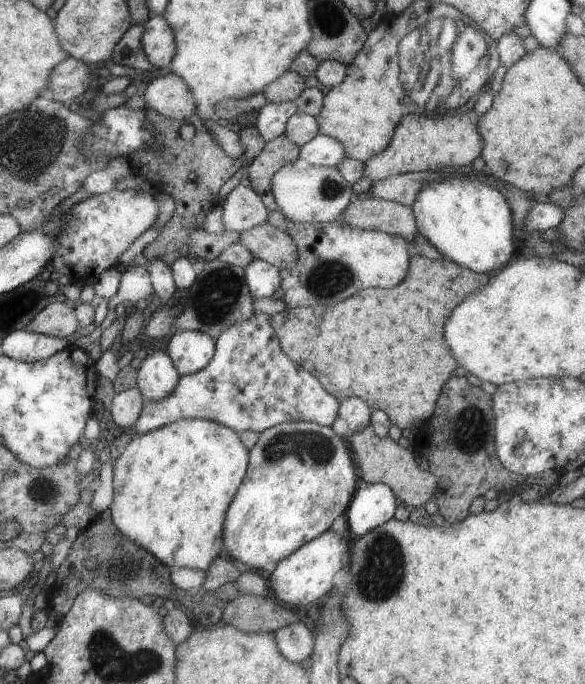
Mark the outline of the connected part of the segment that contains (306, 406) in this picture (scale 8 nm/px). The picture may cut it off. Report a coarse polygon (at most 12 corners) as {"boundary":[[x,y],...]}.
{"boundary":[[267,313],[146,401],[149,433],[208,419],[239,434],[332,426],[338,400],[281,349]]}

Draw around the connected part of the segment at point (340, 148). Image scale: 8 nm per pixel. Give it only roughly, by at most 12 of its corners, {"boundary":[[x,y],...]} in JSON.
{"boundary":[[318,134],[301,146],[300,162],[336,167],[347,154],[333,136]]}

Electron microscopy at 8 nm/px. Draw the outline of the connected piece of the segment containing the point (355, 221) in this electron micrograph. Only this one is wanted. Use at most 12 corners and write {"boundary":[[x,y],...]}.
{"boundary":[[357,199],[340,214],[350,227],[386,231],[413,242],[411,206]]}

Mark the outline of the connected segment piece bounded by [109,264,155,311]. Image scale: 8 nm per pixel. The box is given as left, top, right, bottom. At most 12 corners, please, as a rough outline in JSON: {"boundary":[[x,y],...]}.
{"boundary":[[130,264],[119,291],[109,298],[112,311],[120,302],[133,307],[154,292],[146,265]]}

